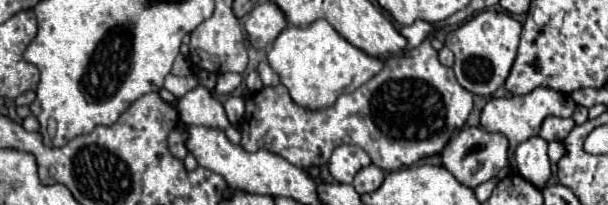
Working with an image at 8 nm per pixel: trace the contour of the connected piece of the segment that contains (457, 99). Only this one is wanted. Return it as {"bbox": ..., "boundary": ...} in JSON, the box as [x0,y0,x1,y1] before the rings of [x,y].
{"bbox":[240,37,472,171],"boundary":[[[426,37],[416,49],[408,51],[406,55],[390,57],[384,61],[384,67],[378,75],[374,75],[368,83],[358,87],[354,93],[344,93],[338,97],[336,105],[320,111],[310,111],[296,105],[284,85],[276,85],[274,89],[262,89],[254,93],[246,101],[246,113],[240,123],[242,131],[242,149],[244,151],[258,151],[268,149],[292,165],[300,169],[308,169],[312,165],[326,165],[332,151],[342,145],[358,145],[362,147],[372,163],[384,171],[396,171],[402,167],[410,167],[416,161],[440,153],[450,137],[460,131],[464,121],[472,111],[472,93],[466,91],[458,81],[452,69],[444,67],[438,61],[438,51],[430,45],[430,37]]]}

